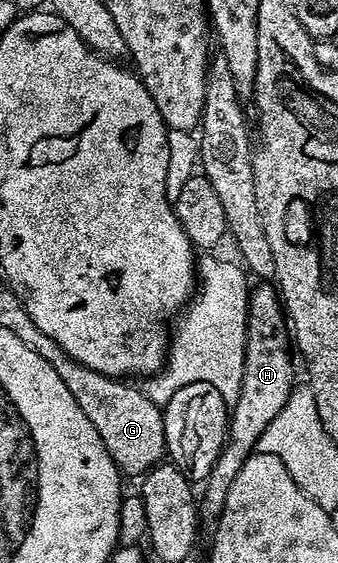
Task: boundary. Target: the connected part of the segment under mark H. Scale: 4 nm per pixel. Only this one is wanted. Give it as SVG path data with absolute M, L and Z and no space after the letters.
M261 283L252 288L247 309L246 357L240 395L232 406L229 415L228 440L207 480L204 480L197 506L201 535L204 540L215 538L220 513L224 509L229 487L245 461L254 454L257 443L273 419L279 415L295 386L293 363L289 357L289 335L285 327L285 311L278 290L269 283Z

